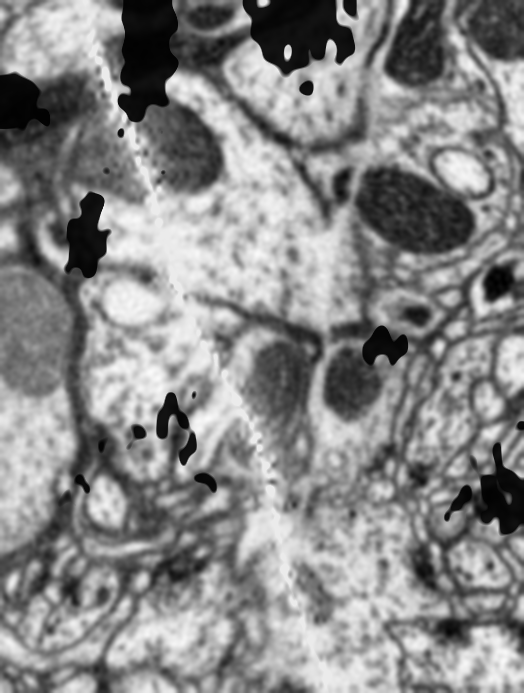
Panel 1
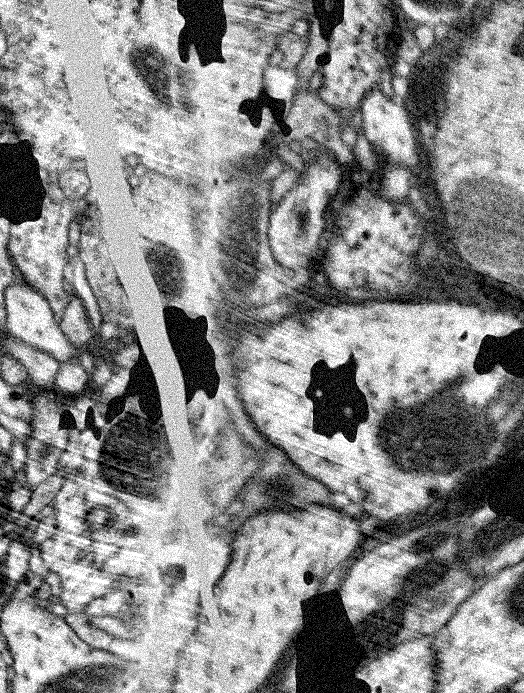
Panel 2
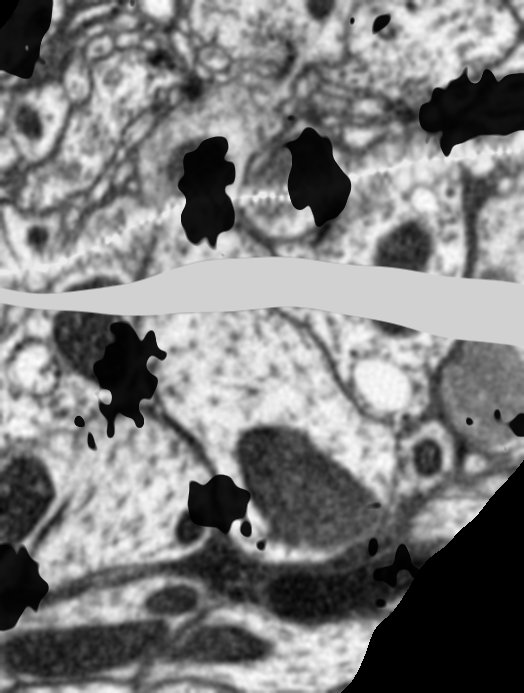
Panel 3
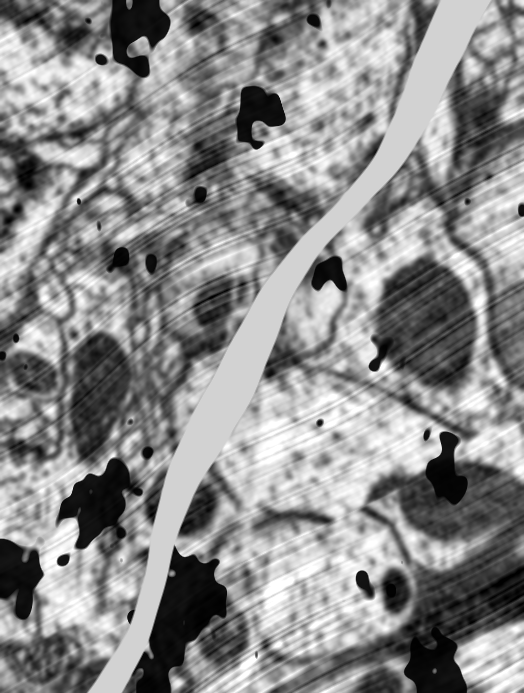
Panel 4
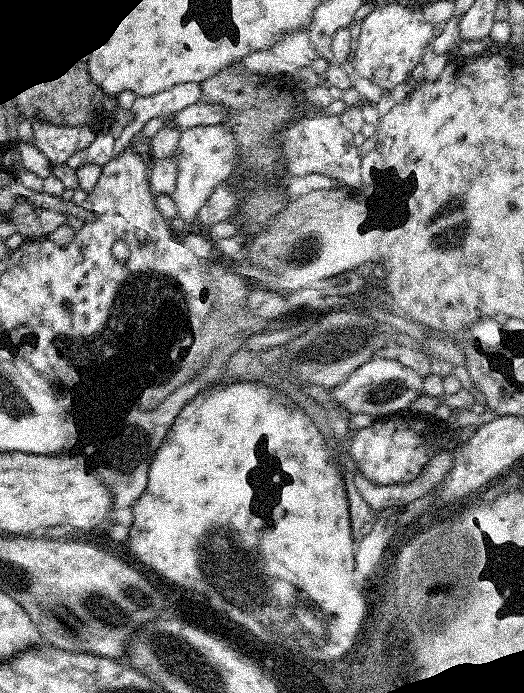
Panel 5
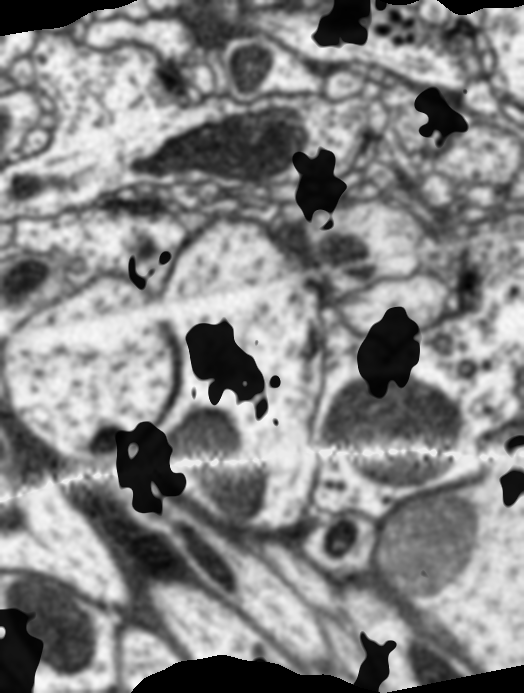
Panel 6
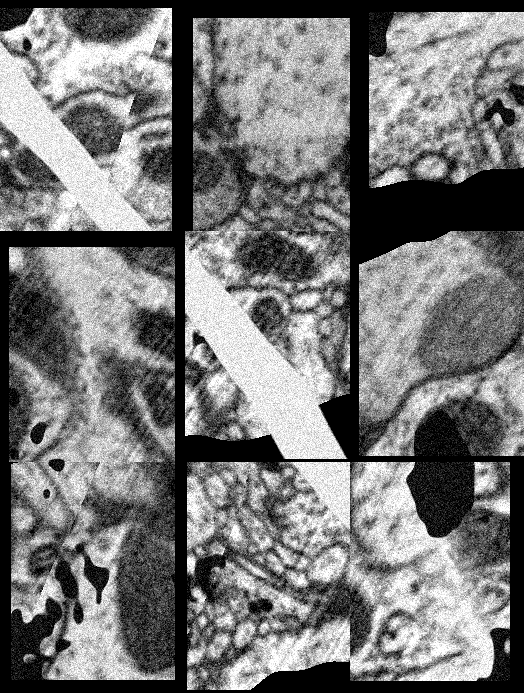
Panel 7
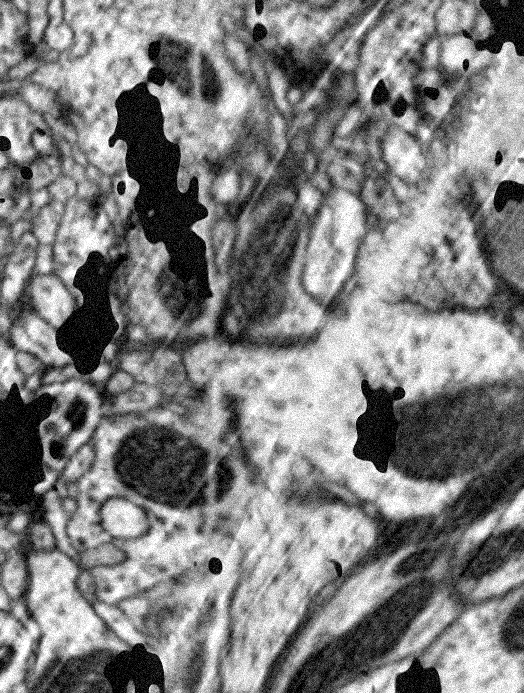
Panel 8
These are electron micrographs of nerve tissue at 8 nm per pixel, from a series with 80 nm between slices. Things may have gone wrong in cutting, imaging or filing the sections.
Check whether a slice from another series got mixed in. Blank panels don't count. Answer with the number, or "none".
none

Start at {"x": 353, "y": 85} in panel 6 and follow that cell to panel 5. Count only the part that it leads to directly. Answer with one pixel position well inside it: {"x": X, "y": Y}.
{"x": 207, "y": 155}

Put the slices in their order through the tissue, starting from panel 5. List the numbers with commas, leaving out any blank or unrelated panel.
5, 2, 8, 1, 3, 7, 4, 6

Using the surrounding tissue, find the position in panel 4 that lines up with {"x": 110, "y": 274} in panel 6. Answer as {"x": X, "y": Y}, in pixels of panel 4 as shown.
{"x": 202, "y": 545}

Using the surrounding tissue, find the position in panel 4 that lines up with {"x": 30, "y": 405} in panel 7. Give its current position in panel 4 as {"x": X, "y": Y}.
{"x": 454, "y": 550}

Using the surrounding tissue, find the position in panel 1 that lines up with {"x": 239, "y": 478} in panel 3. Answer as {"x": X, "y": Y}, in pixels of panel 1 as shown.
{"x": 215, "y": 137}

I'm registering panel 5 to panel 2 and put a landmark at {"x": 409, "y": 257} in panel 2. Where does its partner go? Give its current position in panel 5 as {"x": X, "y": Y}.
{"x": 393, "y": 497}

